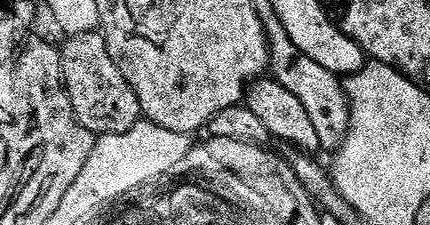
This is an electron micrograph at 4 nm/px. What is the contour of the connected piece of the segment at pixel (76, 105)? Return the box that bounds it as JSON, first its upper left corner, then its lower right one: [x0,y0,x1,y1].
[61,30,141,137]

